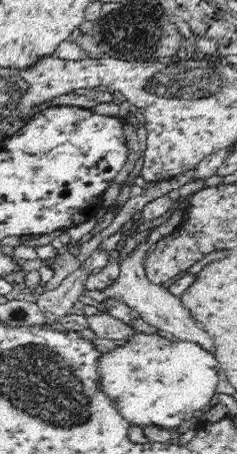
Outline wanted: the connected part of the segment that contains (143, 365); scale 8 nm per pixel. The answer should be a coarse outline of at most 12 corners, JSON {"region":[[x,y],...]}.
{"region":[[135,330],[98,381],[131,425],[177,428],[215,402],[194,342]]}

